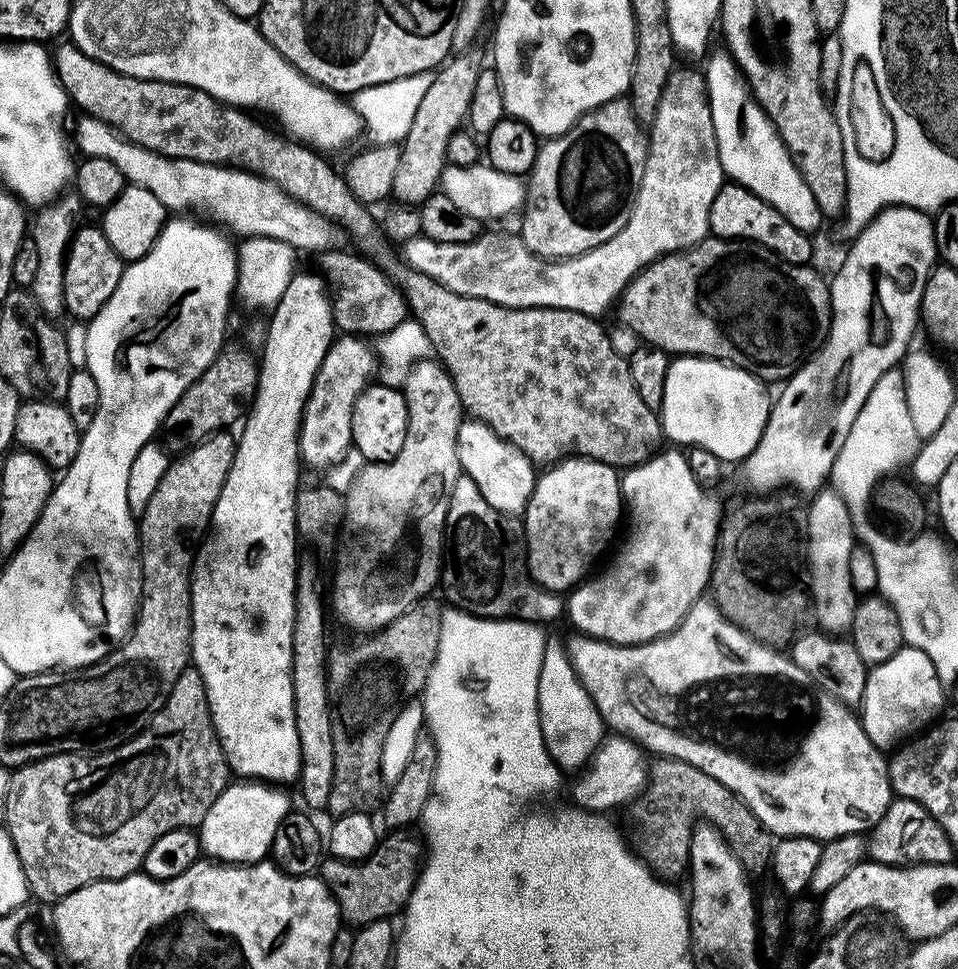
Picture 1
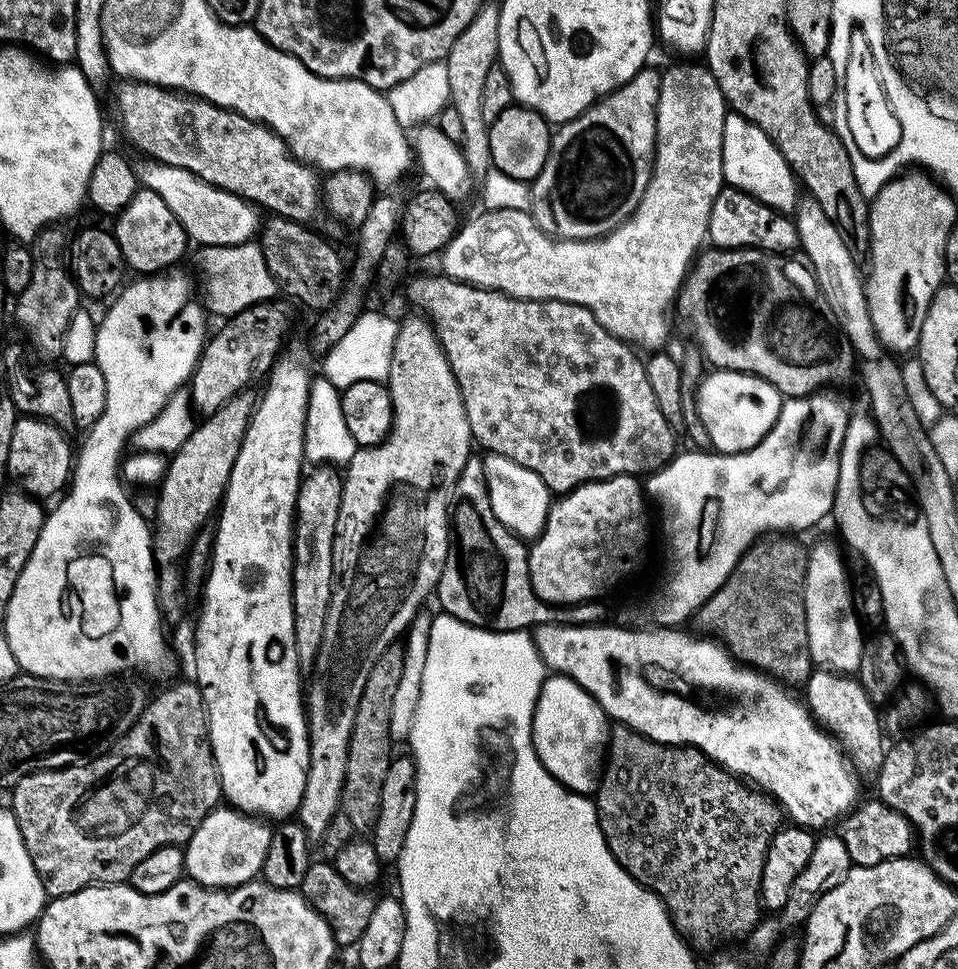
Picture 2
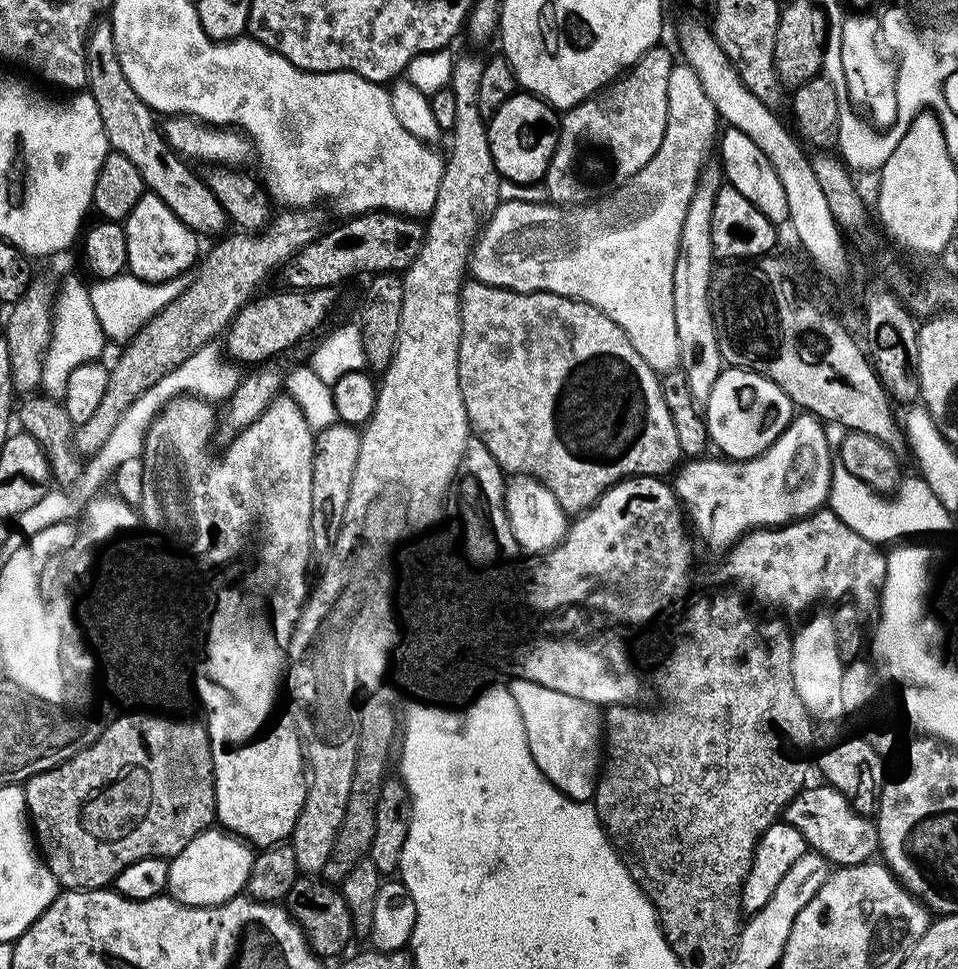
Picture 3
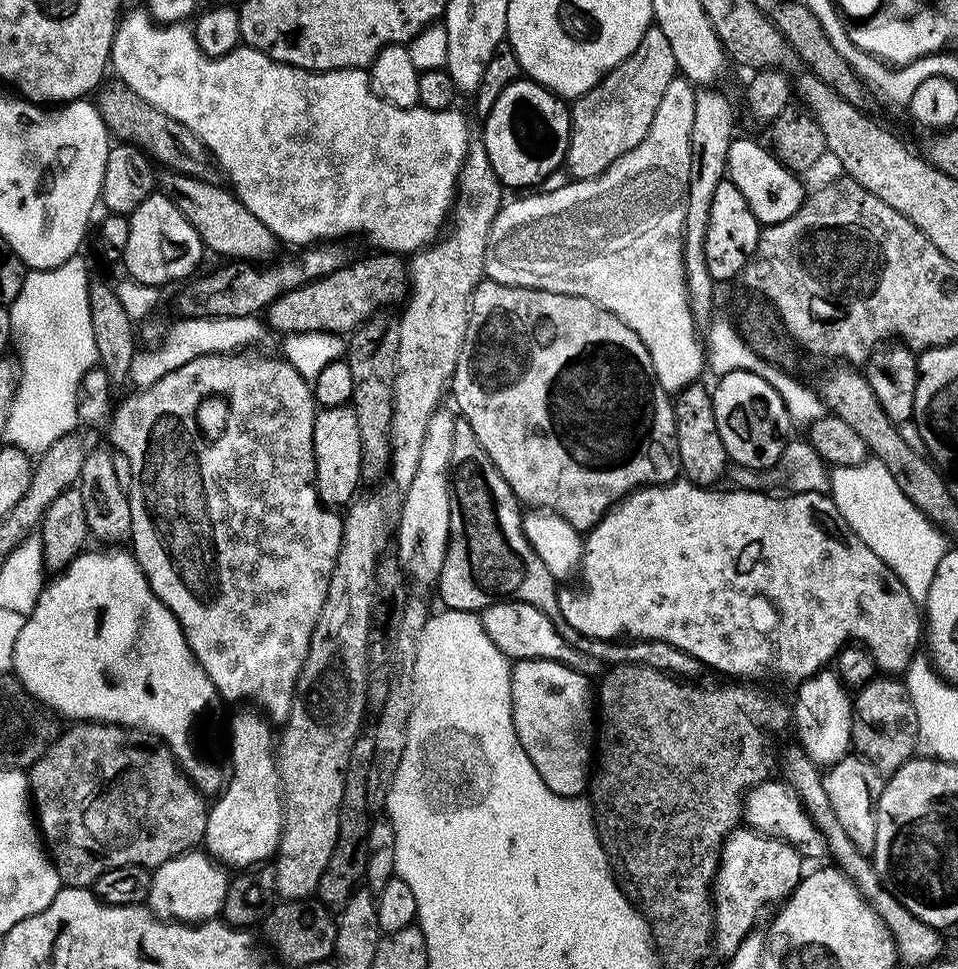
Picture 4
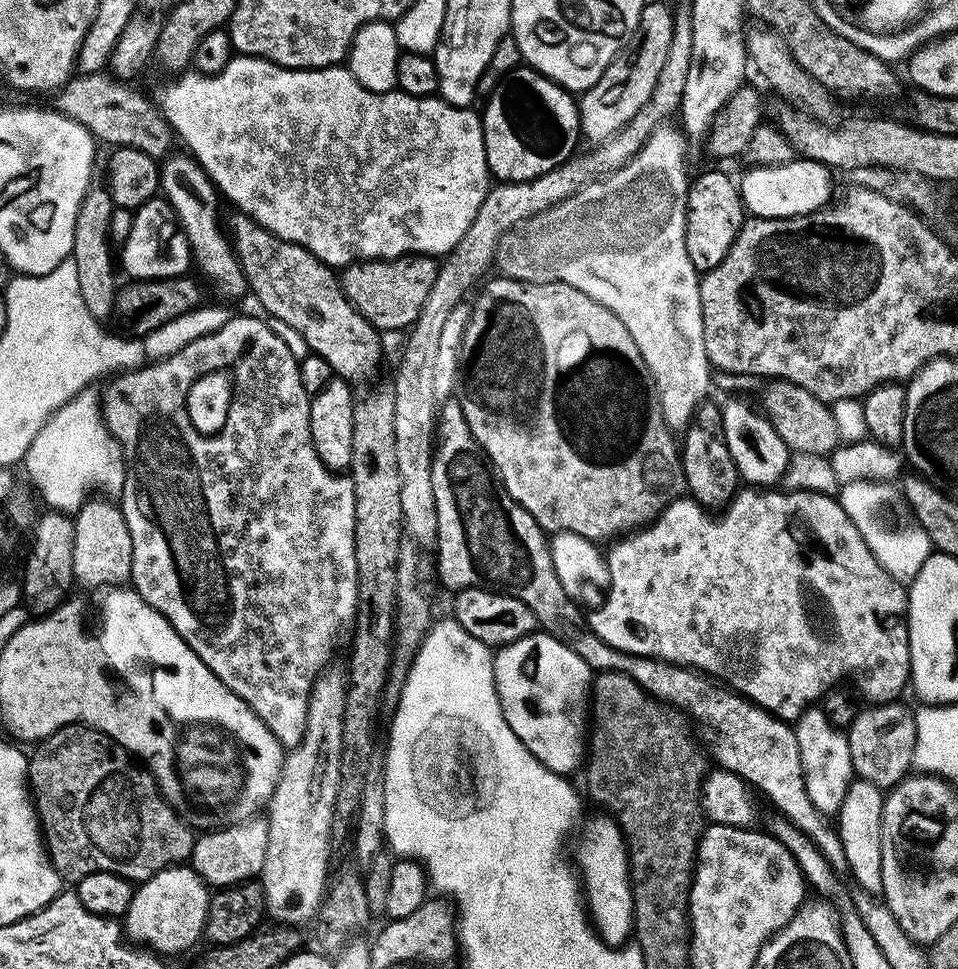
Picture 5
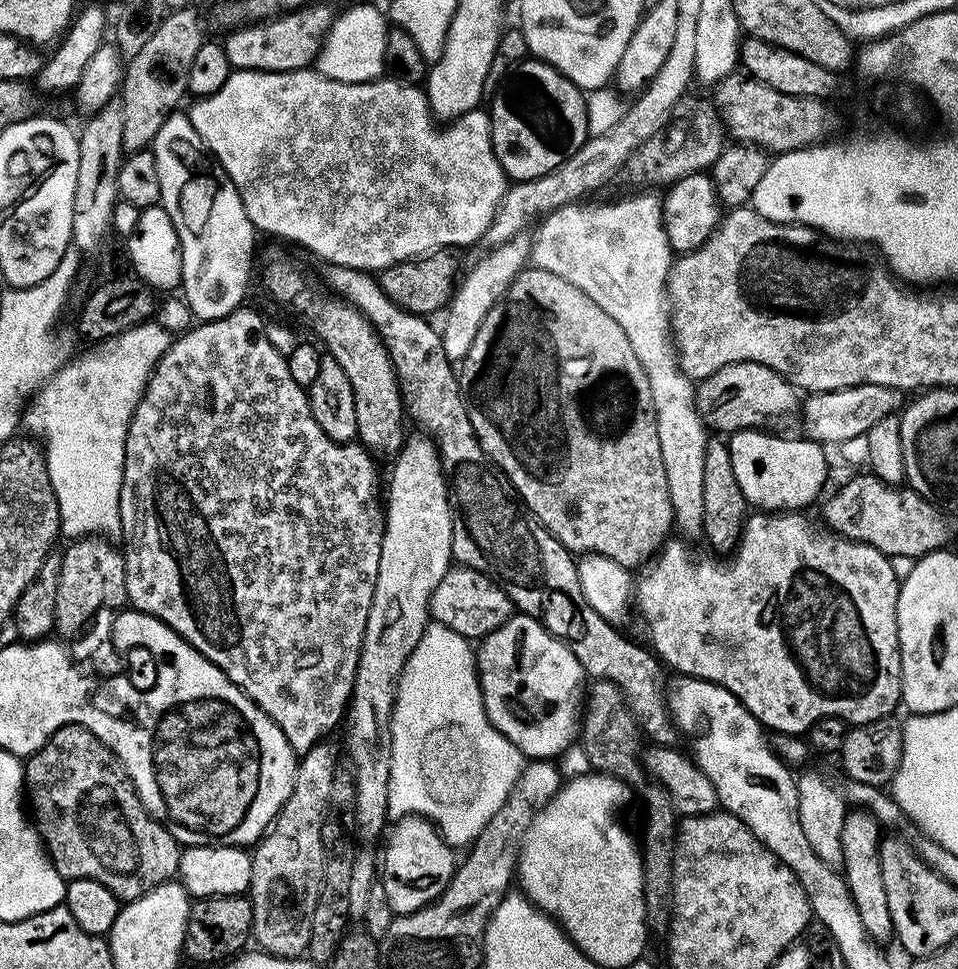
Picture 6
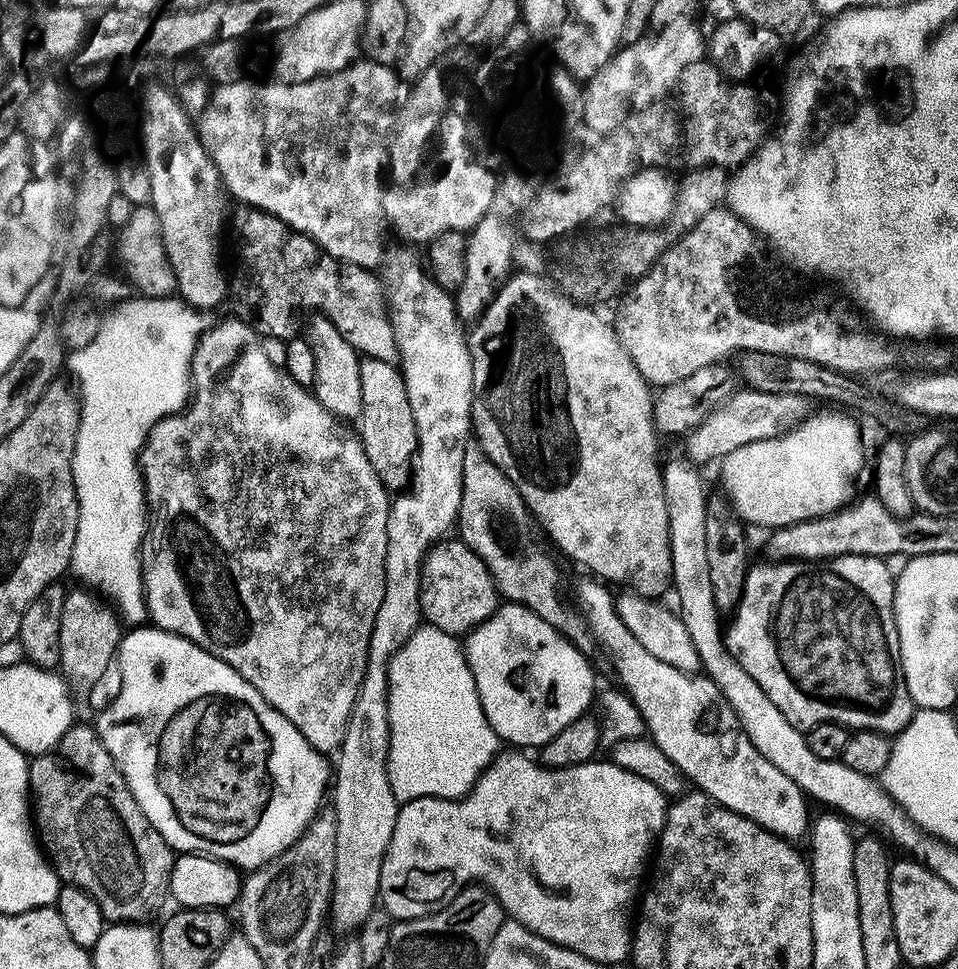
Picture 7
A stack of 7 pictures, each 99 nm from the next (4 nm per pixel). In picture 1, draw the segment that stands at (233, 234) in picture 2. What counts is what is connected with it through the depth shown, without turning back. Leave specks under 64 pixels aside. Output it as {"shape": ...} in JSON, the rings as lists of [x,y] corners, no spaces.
{"shape":[[[87,114],[79,118],[81,120],[76,124],[76,144],[81,148],[81,153],[114,162],[114,166],[122,170],[129,185],[150,190],[150,194],[154,194],[154,198],[158,198],[166,210],[172,211],[173,208],[176,214],[187,213],[184,212],[187,208],[192,212],[209,212],[217,220],[213,220],[217,225],[223,226],[229,233],[237,232],[240,238],[266,236],[280,239],[301,253],[319,254],[336,250],[346,240],[345,233],[332,221],[310,211],[304,204],[297,204],[274,182],[263,180],[254,172],[159,156],[156,152],[125,140],[104,120],[95,120]]]}

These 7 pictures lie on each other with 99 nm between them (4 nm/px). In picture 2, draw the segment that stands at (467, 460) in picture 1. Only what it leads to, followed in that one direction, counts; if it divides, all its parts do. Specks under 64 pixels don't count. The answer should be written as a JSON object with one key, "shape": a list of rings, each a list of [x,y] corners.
{"shape":[[[488,454],[483,457],[483,461],[490,506],[498,517],[498,522],[502,522],[502,526],[509,528],[515,536],[525,542],[535,540],[546,526],[548,510],[552,507],[554,499],[546,482],[542,482],[542,478],[534,474],[534,470],[526,470],[526,466],[518,466],[518,462],[505,456]]]}

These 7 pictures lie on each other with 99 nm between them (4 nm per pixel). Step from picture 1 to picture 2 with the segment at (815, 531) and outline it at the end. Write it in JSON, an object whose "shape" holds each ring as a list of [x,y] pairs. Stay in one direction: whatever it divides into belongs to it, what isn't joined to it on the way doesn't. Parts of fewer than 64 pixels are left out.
{"shape":[[[828,540],[814,545],[808,552],[808,566],[804,570],[804,605],[808,652],[813,665],[829,672],[859,673],[866,633],[854,610],[852,584],[844,569],[844,560]]]}

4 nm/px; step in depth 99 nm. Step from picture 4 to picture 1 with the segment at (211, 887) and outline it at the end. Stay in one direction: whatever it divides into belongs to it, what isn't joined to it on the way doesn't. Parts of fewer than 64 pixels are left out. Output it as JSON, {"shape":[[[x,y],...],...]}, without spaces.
{"shape":[[[232,782],[210,806],[210,814],[198,829],[200,847],[213,861],[225,864],[255,864],[272,851],[274,834],[290,811],[287,791],[267,782]]]}

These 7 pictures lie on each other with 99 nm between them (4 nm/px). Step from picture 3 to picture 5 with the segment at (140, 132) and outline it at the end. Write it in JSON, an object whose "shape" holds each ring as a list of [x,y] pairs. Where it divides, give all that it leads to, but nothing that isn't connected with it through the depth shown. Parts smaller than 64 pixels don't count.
{"shape":[[[239,210],[231,213],[233,216],[226,222],[227,231],[236,261],[244,271],[248,283],[248,292],[256,295],[256,300],[265,308],[268,316],[286,322],[291,329],[302,334],[308,343],[309,353],[325,359],[332,367],[333,373],[343,374],[356,380],[368,380],[380,368],[380,339],[381,333],[352,305],[340,285],[339,275],[328,265],[321,262],[313,252],[298,246],[289,240],[283,240],[266,230],[257,220],[251,220],[245,212]]]}

